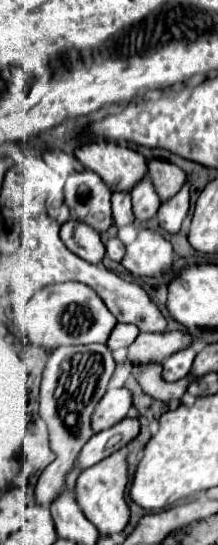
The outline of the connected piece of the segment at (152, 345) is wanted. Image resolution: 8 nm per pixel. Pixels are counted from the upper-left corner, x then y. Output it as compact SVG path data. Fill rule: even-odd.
M182 331L166 333L140 333L138 339L128 347L128 361L134 363L162 363L166 357L186 349L194 343L194 335Z

